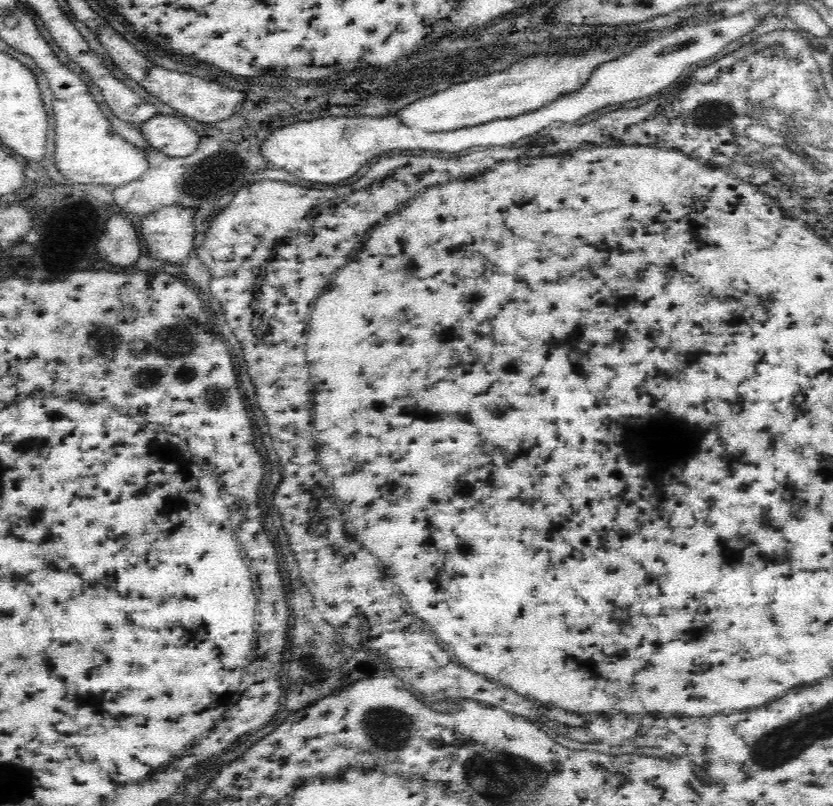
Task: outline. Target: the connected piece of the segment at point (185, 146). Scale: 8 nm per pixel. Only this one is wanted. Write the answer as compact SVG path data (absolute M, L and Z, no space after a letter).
M161 113L140 124L140 135L148 145L170 158L190 156L200 140L182 120Z

